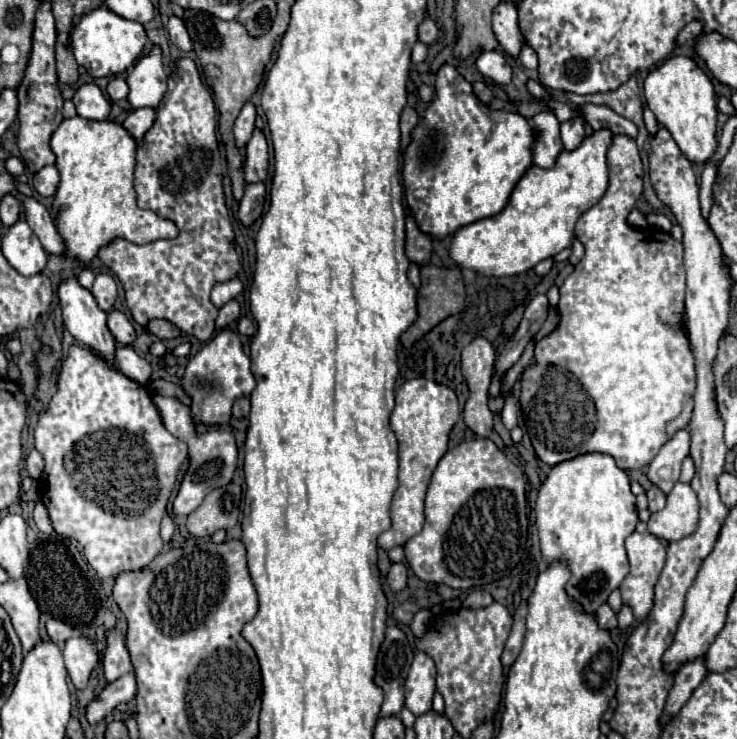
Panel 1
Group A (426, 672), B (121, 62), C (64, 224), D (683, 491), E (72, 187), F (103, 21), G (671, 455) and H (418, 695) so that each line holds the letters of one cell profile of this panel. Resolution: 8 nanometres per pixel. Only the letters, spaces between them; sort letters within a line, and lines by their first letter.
A H
B F
C E
D
G

